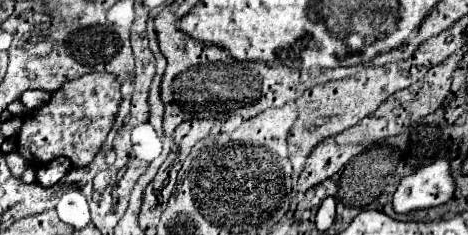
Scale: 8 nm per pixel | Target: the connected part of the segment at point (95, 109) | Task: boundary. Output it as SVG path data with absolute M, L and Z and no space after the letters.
M87 73L79 79L69 81L67 85L63 85L59 91L55 91L51 95L51 101L43 107L39 107L35 113L31 111L29 117L23 119L23 127L21 133L17 135L17 145L19 145L19 155L31 165L47 165L51 163L55 157L67 157L73 161L75 167L87 167L95 155L101 151L113 123L115 123L115 115L119 111L119 105L123 101L121 95L121 85L117 81L115 75L111 73Z

